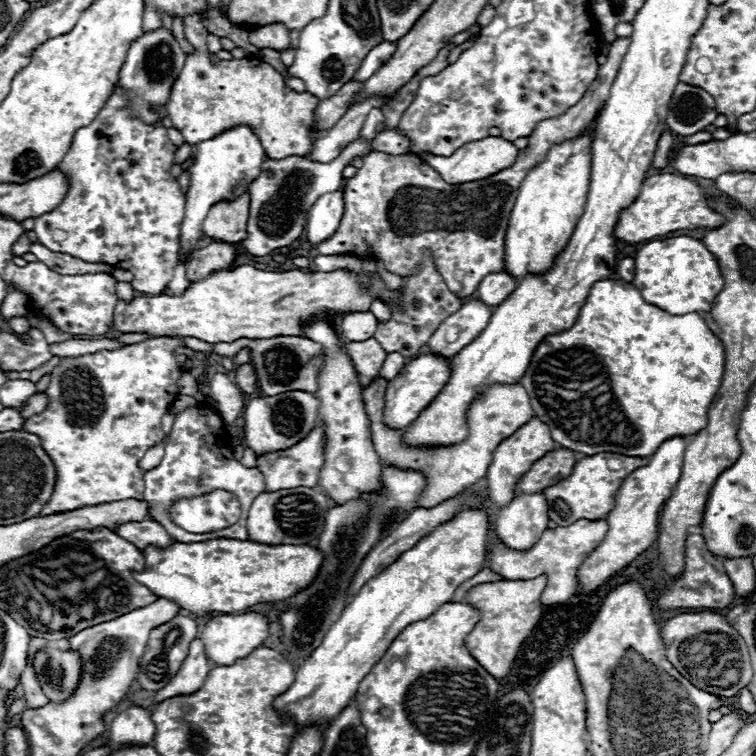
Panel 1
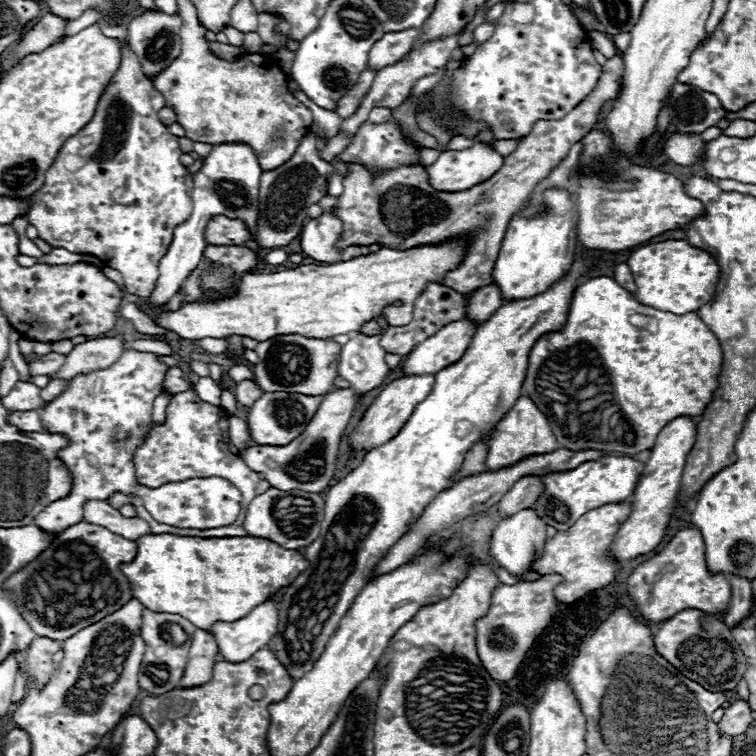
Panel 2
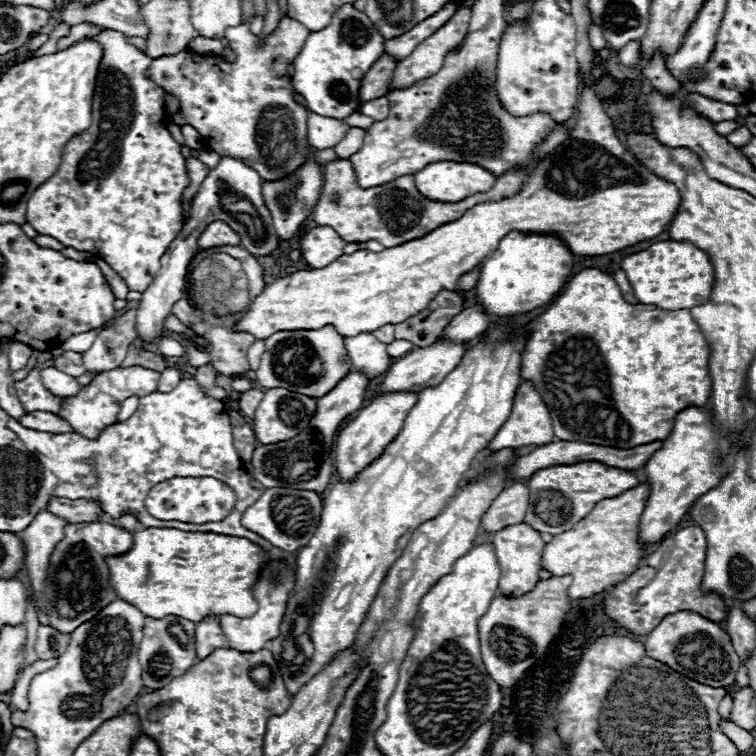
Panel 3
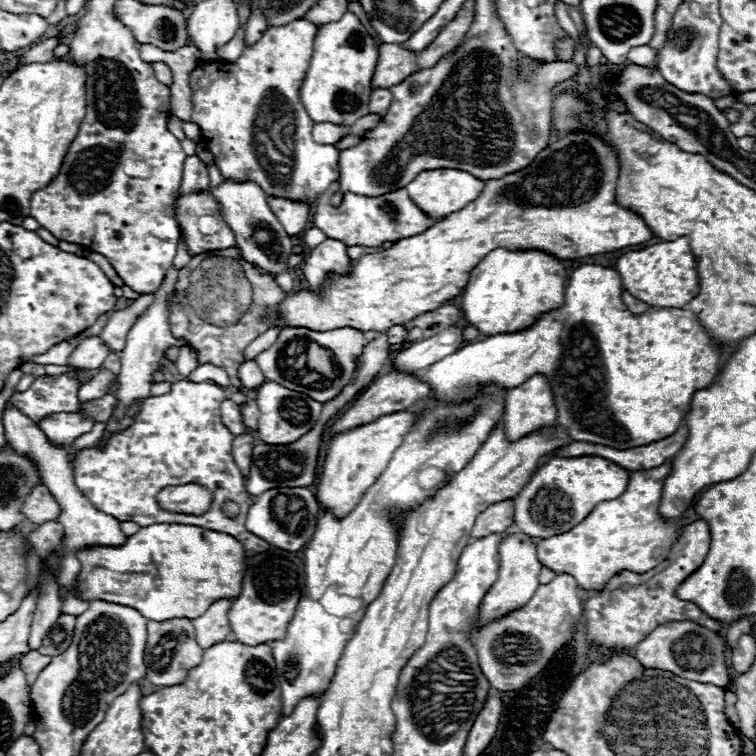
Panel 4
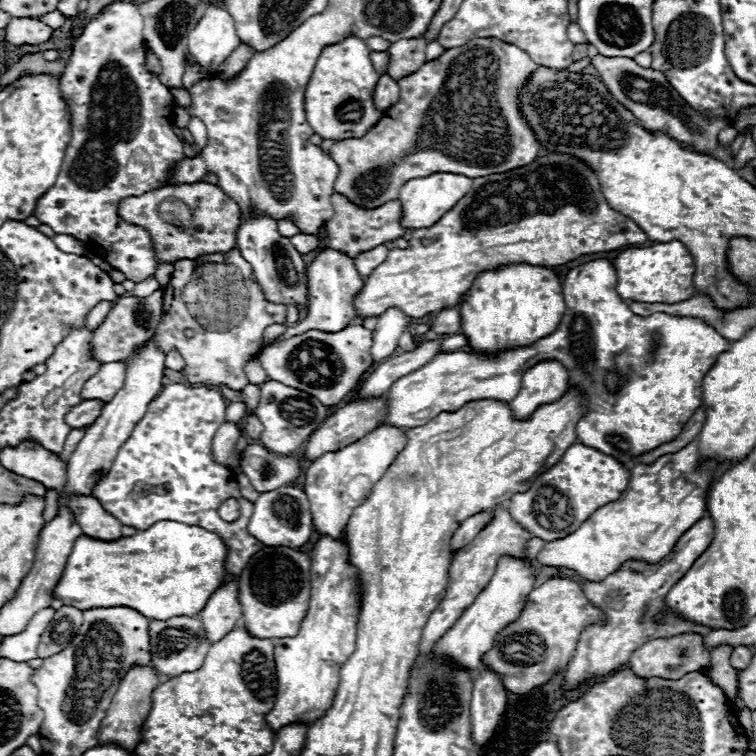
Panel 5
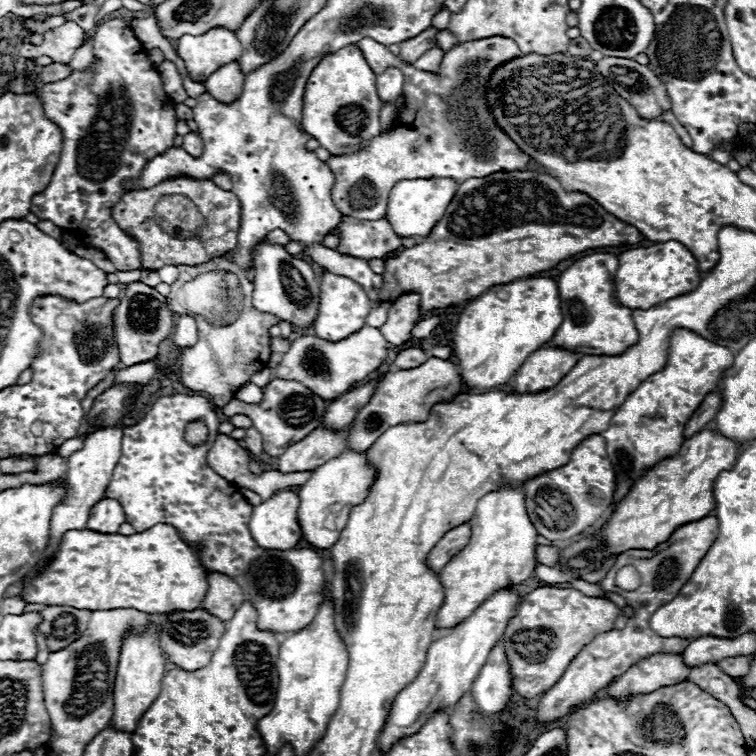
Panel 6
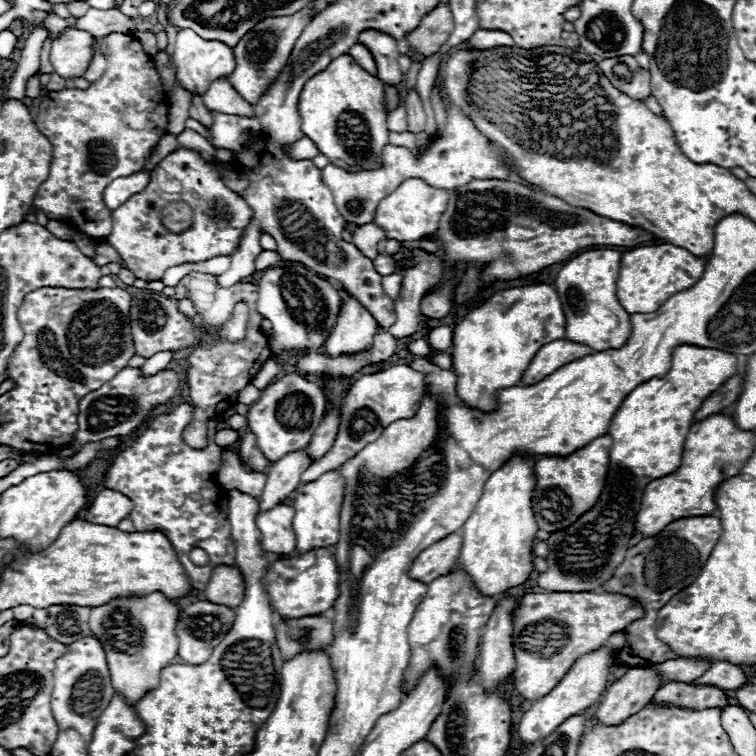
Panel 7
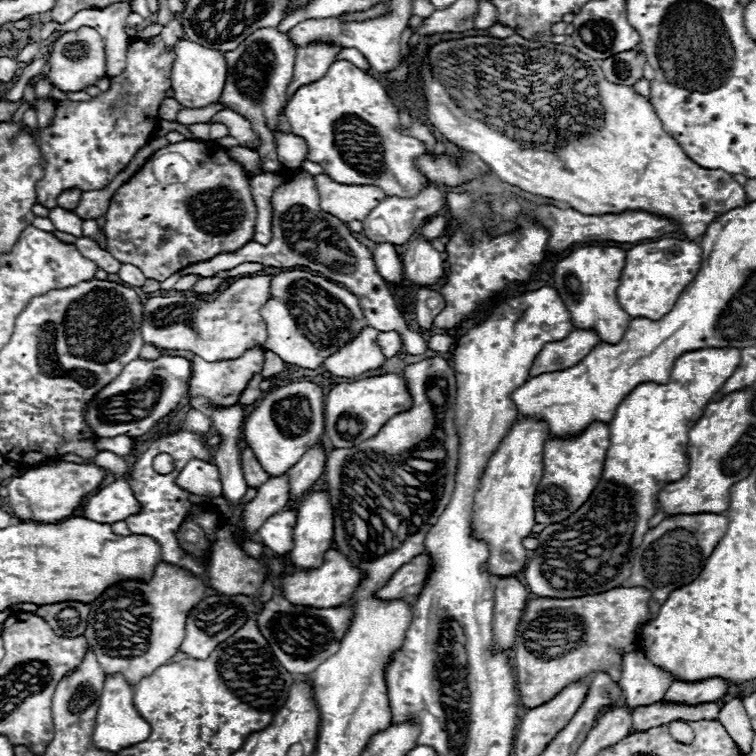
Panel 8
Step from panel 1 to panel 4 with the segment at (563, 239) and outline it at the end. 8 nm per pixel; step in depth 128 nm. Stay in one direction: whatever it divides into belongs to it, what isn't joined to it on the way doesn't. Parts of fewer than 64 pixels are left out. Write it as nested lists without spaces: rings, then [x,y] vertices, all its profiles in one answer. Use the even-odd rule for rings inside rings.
[[[498,248],[488,254],[470,274],[470,280],[462,292],[464,318],[484,336],[526,330],[542,314],[558,310],[564,304],[566,278],[566,268],[550,254],[538,250],[514,252]]]

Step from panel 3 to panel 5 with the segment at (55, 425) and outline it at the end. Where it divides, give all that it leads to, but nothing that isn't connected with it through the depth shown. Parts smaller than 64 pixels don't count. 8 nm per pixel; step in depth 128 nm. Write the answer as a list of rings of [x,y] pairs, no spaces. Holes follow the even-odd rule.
[[[84,400],[80,406],[74,406],[74,408],[68,412],[66,422],[70,424],[70,428],[90,426],[90,424],[98,418],[98,414],[100,414],[100,410],[102,410],[104,404],[106,404],[106,402],[102,402],[102,400]]]

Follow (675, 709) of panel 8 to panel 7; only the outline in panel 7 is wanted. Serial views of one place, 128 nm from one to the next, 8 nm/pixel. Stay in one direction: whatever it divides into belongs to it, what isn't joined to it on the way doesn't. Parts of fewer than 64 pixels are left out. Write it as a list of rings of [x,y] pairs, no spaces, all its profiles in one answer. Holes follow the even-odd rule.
[[[670,682],[656,690],[652,702],[660,708],[682,706],[690,710],[706,710],[706,708],[724,708],[728,704],[728,696],[724,690],[712,686],[690,686],[686,682]]]

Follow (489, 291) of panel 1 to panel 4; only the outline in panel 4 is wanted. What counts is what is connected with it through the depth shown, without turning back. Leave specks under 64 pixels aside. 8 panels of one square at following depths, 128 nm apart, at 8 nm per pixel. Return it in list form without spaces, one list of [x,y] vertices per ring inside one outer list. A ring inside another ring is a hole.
[[[450,326],[432,338],[412,342],[400,354],[396,354],[392,370],[420,372],[428,368],[432,362],[438,362],[440,358],[456,352],[462,346],[462,330],[464,328]]]

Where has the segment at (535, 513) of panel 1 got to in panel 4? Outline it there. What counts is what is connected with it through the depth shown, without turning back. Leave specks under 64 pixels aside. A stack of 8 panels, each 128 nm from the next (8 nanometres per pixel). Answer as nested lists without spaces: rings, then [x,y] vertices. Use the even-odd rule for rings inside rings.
[[[512,532],[508,534],[500,546],[498,546],[498,554],[500,554],[500,568],[498,568],[498,580],[490,586],[490,590],[486,592],[486,596],[482,598],[480,606],[478,606],[478,616],[476,616],[476,622],[470,630],[470,644],[474,644],[476,640],[476,634],[480,632],[480,628],[488,626],[490,622],[494,620],[500,620],[504,616],[508,616],[510,612],[518,610],[520,606],[524,606],[532,594],[536,592],[538,588],[538,574],[540,574],[540,568],[542,564],[538,562],[536,558],[536,544],[530,540],[530,536],[522,534],[522,532]]]

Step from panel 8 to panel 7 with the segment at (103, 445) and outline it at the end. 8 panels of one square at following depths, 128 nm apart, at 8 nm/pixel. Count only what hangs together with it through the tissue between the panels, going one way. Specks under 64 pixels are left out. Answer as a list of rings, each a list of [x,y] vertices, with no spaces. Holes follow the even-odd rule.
[[[86,442],[86,444],[82,446],[82,450],[80,450],[74,458],[68,458],[68,460],[66,460],[68,470],[78,470],[78,468],[86,466],[86,464],[96,456],[98,450],[100,450],[100,442]]]

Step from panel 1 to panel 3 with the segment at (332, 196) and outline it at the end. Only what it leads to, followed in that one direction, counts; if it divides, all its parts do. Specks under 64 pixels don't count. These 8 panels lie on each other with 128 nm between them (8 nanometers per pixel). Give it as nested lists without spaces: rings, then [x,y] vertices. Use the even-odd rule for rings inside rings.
[[[316,226],[306,232],[306,236],[300,240],[302,258],[306,260],[308,268],[318,270],[328,266],[328,262],[334,262],[344,252],[346,242],[332,230],[330,226]]]

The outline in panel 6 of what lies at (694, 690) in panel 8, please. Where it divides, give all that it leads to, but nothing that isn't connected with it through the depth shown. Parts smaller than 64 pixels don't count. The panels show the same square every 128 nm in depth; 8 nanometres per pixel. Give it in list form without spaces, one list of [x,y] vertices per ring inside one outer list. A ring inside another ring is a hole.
[[[734,656],[734,658],[724,658],[718,662],[718,668],[728,674],[730,678],[744,678],[744,674],[748,674],[748,668],[750,668],[750,658],[746,656]]]

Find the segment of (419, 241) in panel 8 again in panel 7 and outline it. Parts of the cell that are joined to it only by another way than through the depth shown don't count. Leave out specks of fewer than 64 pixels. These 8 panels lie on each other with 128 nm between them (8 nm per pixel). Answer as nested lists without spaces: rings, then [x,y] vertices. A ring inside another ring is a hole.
[[[420,248],[410,250],[410,260],[414,262],[410,268],[402,270],[402,290],[394,300],[396,308],[396,324],[388,330],[396,338],[406,338],[418,330],[420,322],[420,300],[422,296],[442,284],[442,260],[436,254],[424,252]]]

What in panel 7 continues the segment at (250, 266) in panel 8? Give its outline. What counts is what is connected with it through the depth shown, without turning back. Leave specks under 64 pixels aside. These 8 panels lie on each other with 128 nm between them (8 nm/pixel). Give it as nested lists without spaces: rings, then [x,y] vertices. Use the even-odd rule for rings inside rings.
[[[264,250],[255,260],[256,271],[261,271],[270,266],[274,266],[280,261],[280,255],[276,251]]]

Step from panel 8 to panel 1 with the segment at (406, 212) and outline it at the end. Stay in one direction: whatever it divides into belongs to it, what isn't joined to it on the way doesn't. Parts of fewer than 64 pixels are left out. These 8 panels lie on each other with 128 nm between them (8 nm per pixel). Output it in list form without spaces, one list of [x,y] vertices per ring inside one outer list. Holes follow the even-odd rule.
[[[488,136],[488,138],[482,138],[482,140],[476,140],[476,142],[468,142],[464,146],[460,146],[454,154],[450,156],[434,156],[434,154],[428,154],[426,162],[440,174],[440,178],[448,184],[464,184],[464,182],[474,182],[474,180],[484,180],[508,166],[512,166],[512,162],[516,160],[516,154],[518,154],[518,148],[504,140],[504,138],[498,138],[498,136]]]

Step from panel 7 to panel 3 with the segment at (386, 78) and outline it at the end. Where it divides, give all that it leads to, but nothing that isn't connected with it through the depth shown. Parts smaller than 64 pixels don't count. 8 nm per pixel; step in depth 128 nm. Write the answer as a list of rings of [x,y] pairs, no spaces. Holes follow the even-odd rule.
[[[382,96],[382,98],[374,98],[374,100],[368,100],[362,104],[360,108],[362,114],[374,118],[374,120],[384,120],[388,116],[388,98]]]

